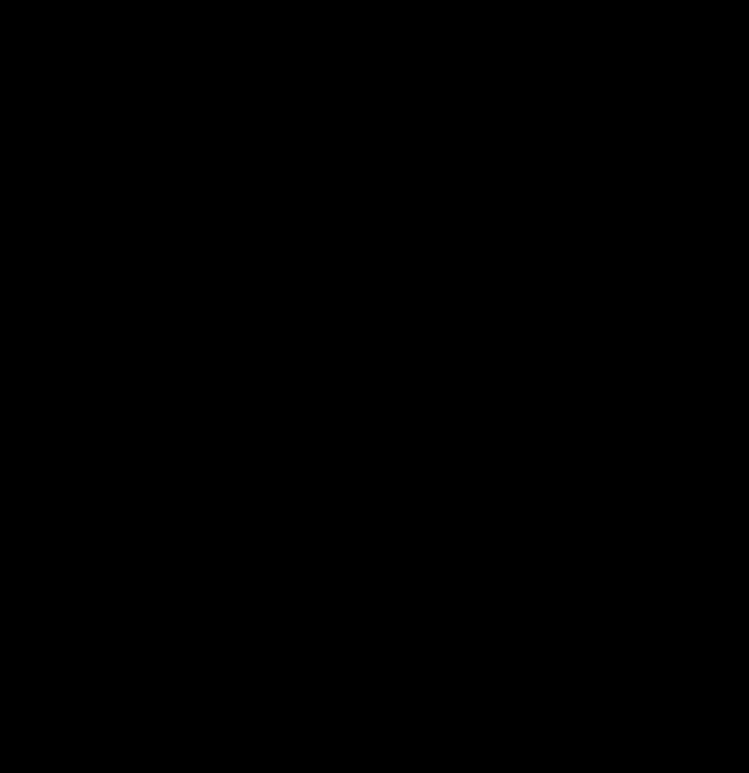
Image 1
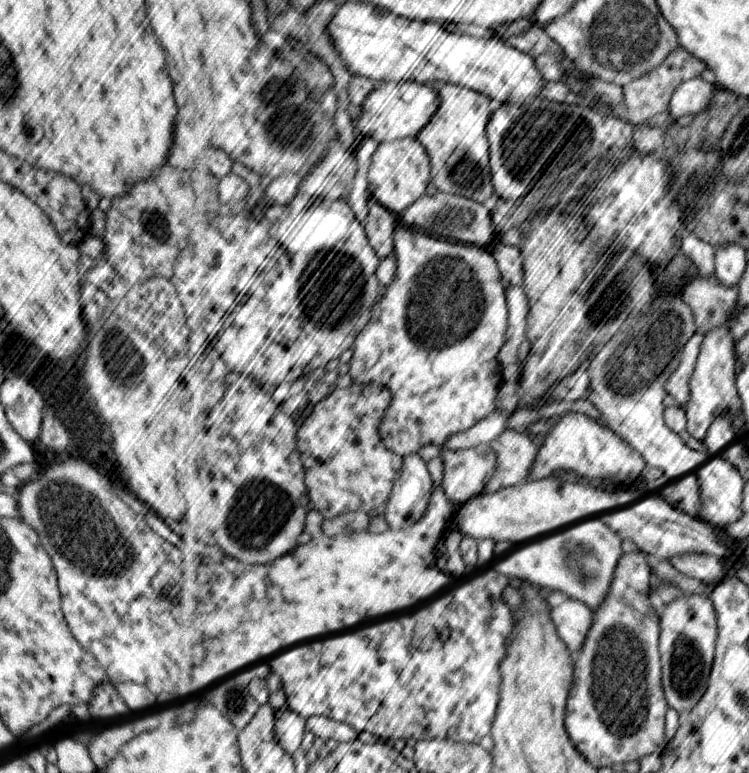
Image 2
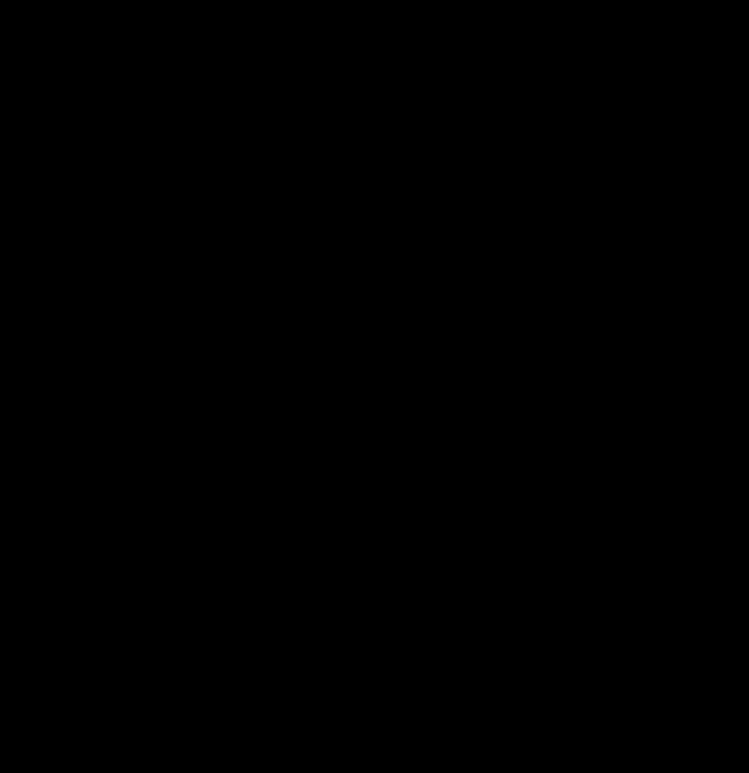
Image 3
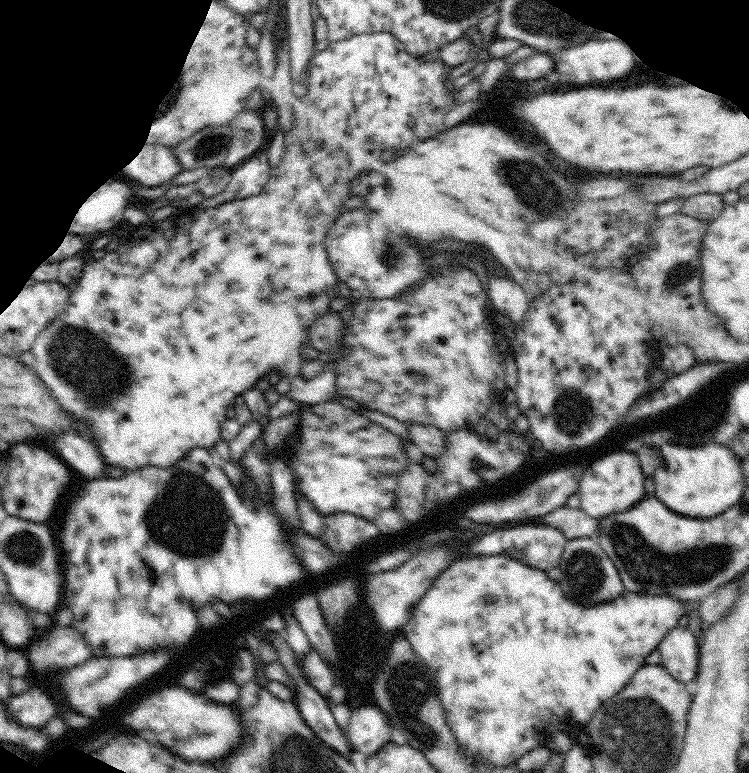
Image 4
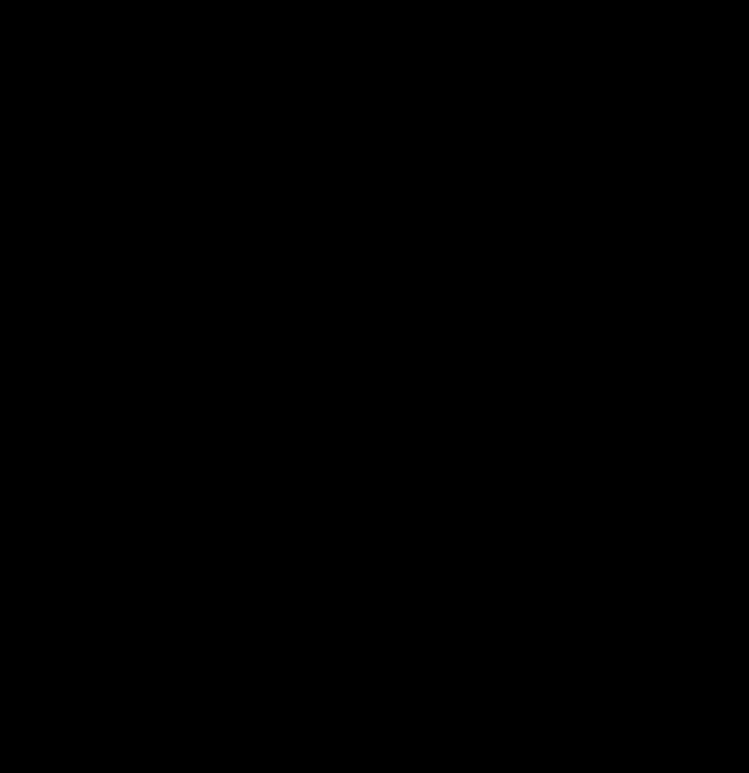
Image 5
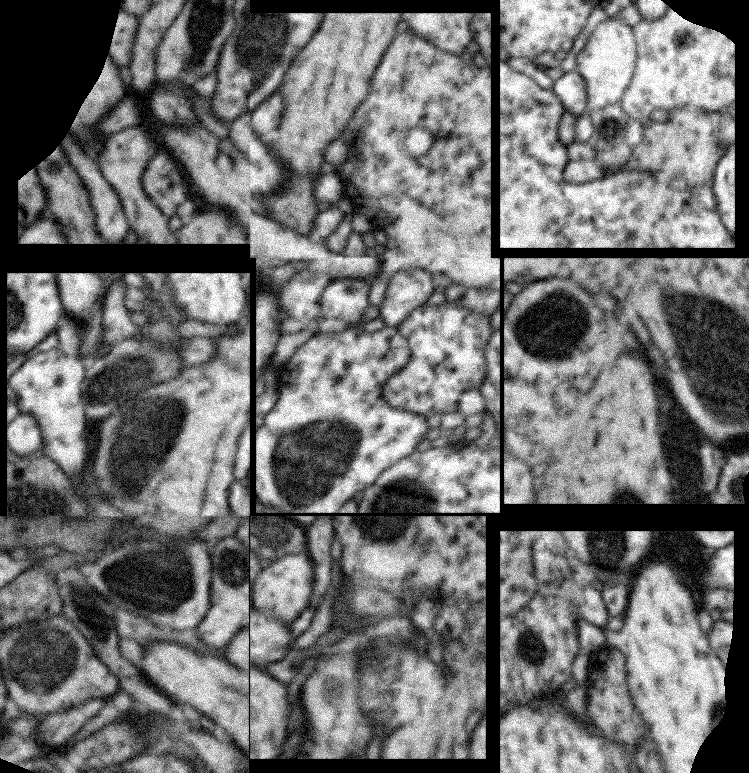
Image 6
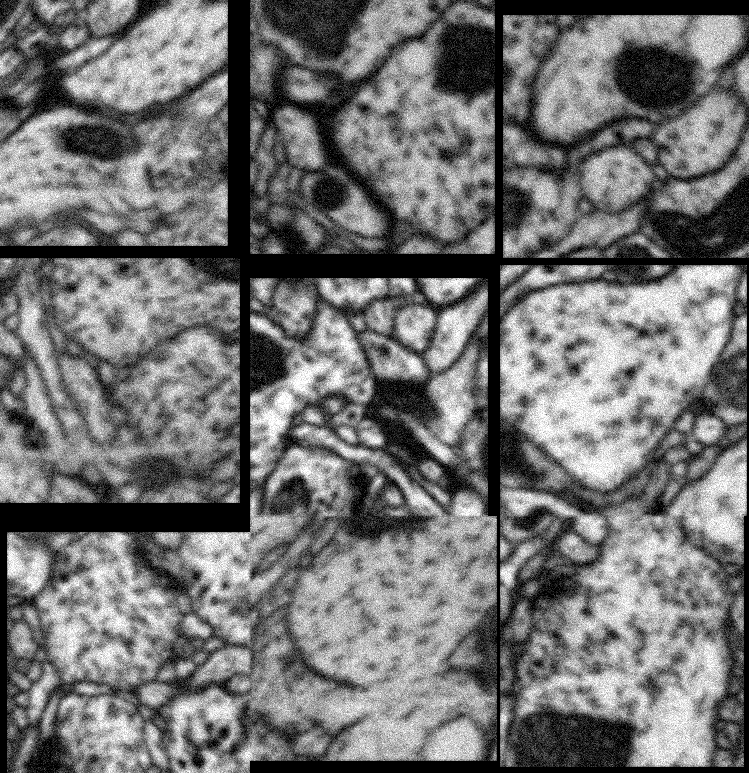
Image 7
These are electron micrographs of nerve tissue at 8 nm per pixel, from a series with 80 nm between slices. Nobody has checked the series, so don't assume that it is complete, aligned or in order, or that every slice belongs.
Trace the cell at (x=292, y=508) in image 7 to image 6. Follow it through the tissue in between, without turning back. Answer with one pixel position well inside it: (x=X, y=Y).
(x=161, y=180)

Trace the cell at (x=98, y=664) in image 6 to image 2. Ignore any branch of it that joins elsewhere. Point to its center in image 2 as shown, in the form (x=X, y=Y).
(x=618, y=35)

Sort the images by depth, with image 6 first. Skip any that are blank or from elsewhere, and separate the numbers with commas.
6, 2, 4, 7

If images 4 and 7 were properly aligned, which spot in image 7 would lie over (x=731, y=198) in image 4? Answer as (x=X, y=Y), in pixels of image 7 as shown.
(x=307, y=572)

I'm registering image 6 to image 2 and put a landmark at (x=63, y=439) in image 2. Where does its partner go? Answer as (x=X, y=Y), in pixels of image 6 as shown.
(x=710, y=449)

